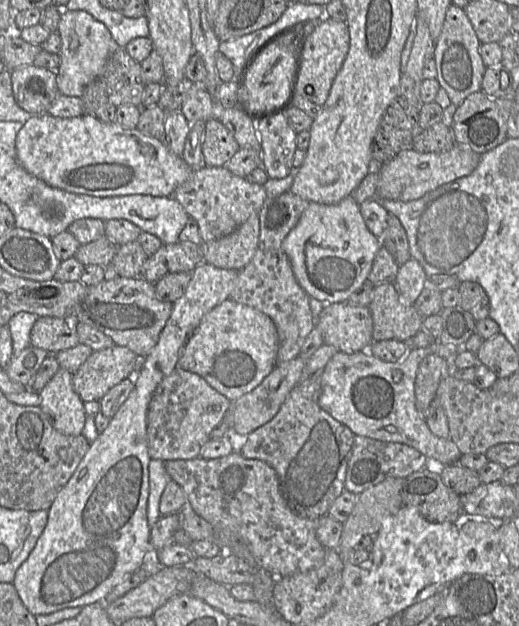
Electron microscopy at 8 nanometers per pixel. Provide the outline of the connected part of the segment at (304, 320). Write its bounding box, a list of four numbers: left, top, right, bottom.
[229,191,316,364]

